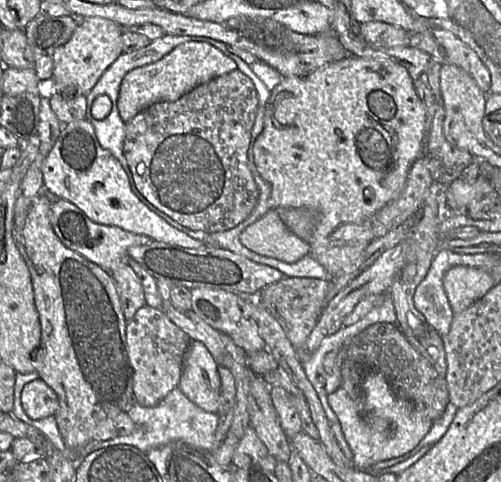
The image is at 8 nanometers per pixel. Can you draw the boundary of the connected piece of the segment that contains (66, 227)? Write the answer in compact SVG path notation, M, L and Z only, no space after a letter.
M64 199L51 203L50 221L55 234L67 248L106 270L111 270L117 262L127 256L130 247L144 245L151 240L146 235L132 233L118 226L96 223L81 209Z

